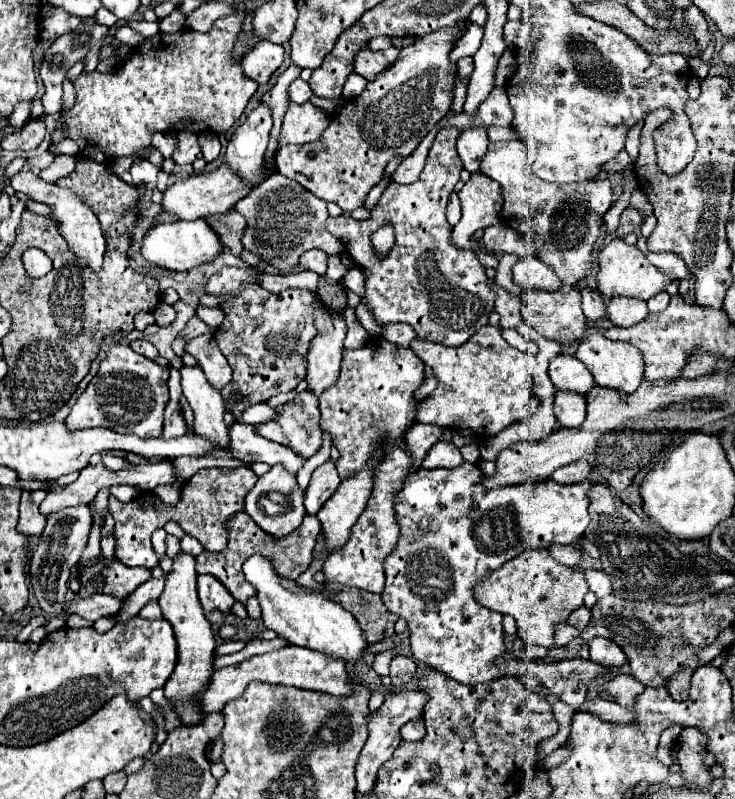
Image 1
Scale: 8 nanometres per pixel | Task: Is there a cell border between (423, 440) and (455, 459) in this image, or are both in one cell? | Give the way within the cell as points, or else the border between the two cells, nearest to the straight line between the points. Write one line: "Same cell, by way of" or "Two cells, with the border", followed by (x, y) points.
Two cells, with the border (420, 468), (423, 459), (425, 459), (427, 453), (429, 452), (429, 449), (432, 449), (433, 445), (435, 445), (437, 441), (440, 441)

